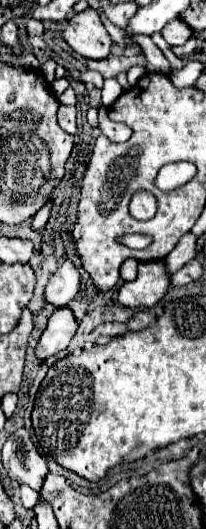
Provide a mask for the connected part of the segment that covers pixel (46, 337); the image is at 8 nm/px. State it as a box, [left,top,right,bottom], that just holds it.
[35,307,79,359]

